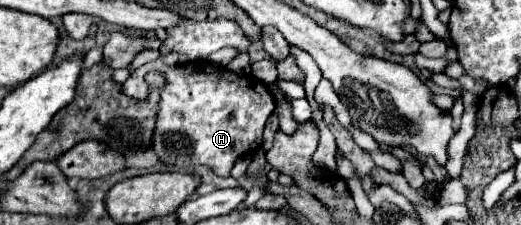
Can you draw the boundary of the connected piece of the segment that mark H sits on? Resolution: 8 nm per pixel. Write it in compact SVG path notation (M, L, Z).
M157 58L137 68L127 78L123 92L129 98L147 98L149 86L145 82L145 74L149 70L161 70L169 76L169 84L161 92L159 110L155 114L151 146L163 164L177 168L209 166L217 176L227 178L237 158L253 154L261 146L265 122L275 110L273 92L261 80L247 74L235 74L209 62L167 66L161 58Z

